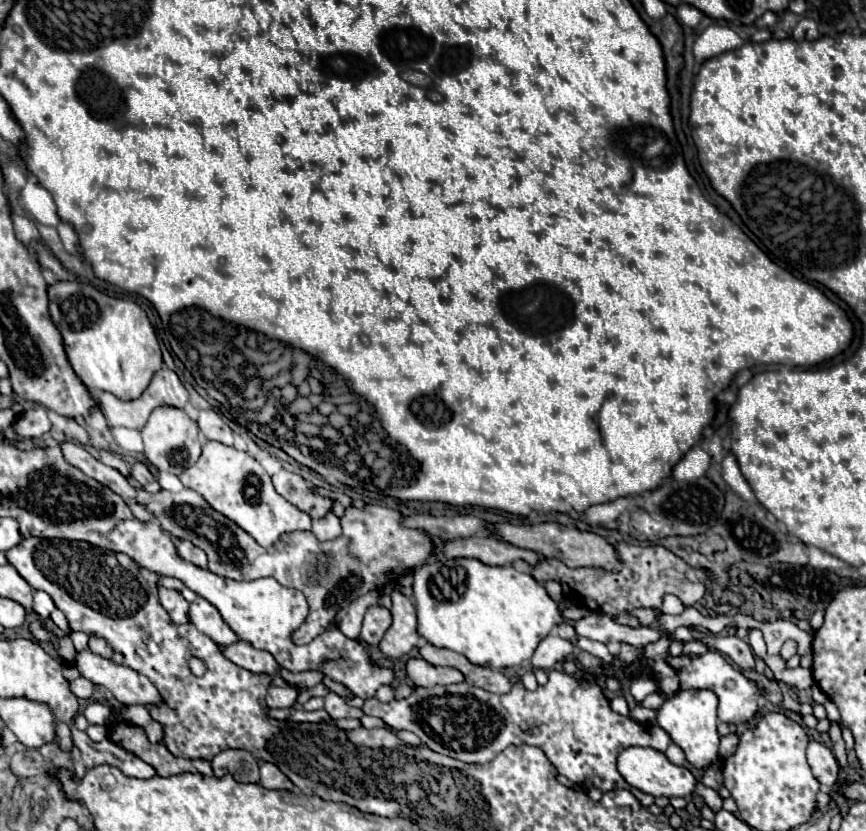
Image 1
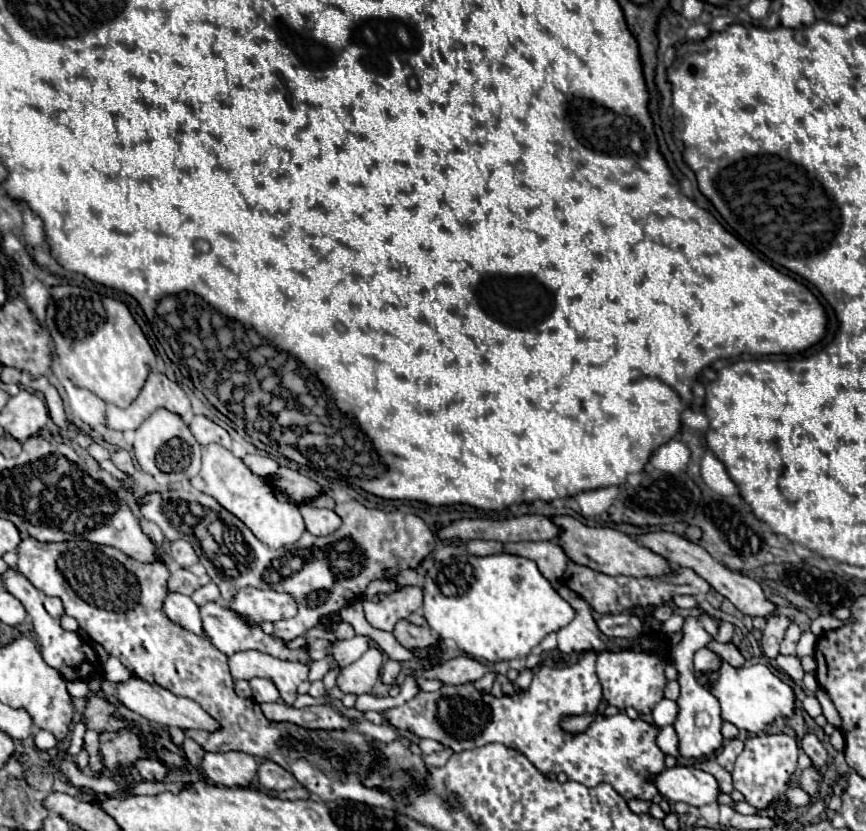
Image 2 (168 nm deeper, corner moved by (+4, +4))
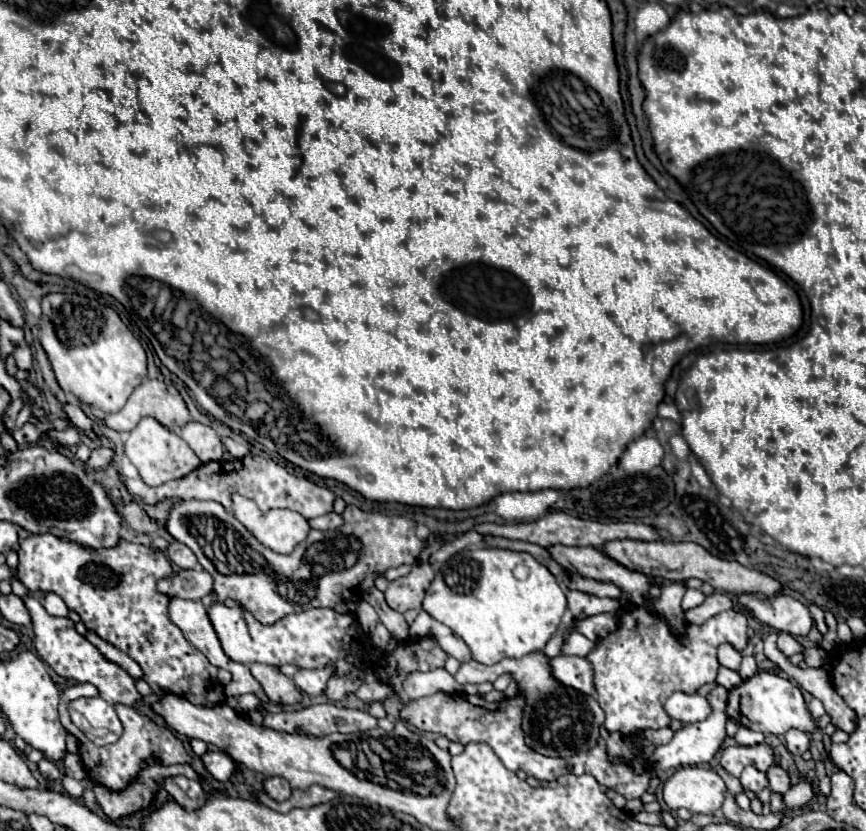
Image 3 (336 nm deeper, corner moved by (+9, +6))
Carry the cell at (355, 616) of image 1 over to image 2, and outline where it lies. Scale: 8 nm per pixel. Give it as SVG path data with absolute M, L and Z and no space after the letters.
M374 580L374 583L370 583L370 587L368 587L366 595L368 595L368 599L372 599L374 595L390 594L395 591L396 585L397 583L394 580Z

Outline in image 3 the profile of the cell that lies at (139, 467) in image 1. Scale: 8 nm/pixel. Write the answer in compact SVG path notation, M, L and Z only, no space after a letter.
M99 447L99 449L93 449L91 451L91 457L87 459L87 465L89 467L93 467L93 469L105 469L107 465L111 465L111 461L113 461L113 449L109 449L109 447Z

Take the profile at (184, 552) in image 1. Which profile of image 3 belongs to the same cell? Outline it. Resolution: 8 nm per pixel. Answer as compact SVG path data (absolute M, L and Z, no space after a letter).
M173 541L173 543L169 545L167 555L169 555L171 563L175 563L175 565L181 567L181 569L195 569L195 567L197 567L197 557L195 557L195 553L193 553L187 545L183 545L183 543L179 543L179 541Z

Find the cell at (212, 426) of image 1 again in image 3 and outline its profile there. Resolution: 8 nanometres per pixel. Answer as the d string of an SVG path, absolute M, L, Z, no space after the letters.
M191 421L181 431L179 437L187 441L187 445L195 451L195 455L207 463L207 461L219 461L223 457L223 443L221 437L207 425Z

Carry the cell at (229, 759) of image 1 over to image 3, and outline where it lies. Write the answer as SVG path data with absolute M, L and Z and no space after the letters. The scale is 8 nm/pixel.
M209 751L201 757L203 765L207 767L207 771L217 779L217 781L227 781L231 775L233 775L233 769L235 769L235 763L233 759L223 753L223 751Z

